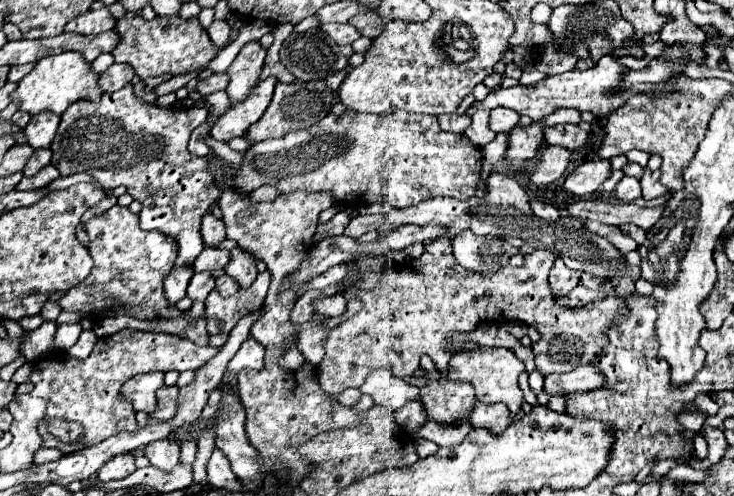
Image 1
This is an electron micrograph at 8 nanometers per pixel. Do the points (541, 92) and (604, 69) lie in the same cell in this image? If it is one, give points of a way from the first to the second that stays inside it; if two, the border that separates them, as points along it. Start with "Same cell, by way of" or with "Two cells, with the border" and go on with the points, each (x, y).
Same cell, by way of (557, 92), (564, 83), (602, 74)

